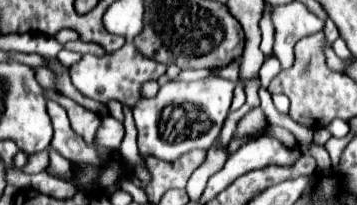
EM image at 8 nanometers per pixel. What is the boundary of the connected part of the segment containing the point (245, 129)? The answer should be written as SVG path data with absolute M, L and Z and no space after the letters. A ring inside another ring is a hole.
M255 108L251 110L237 126L237 132L235 132L235 138L241 138L241 136L255 136L255 134L261 134L263 130L267 128L267 120L265 120L265 114L261 112L261 108Z

